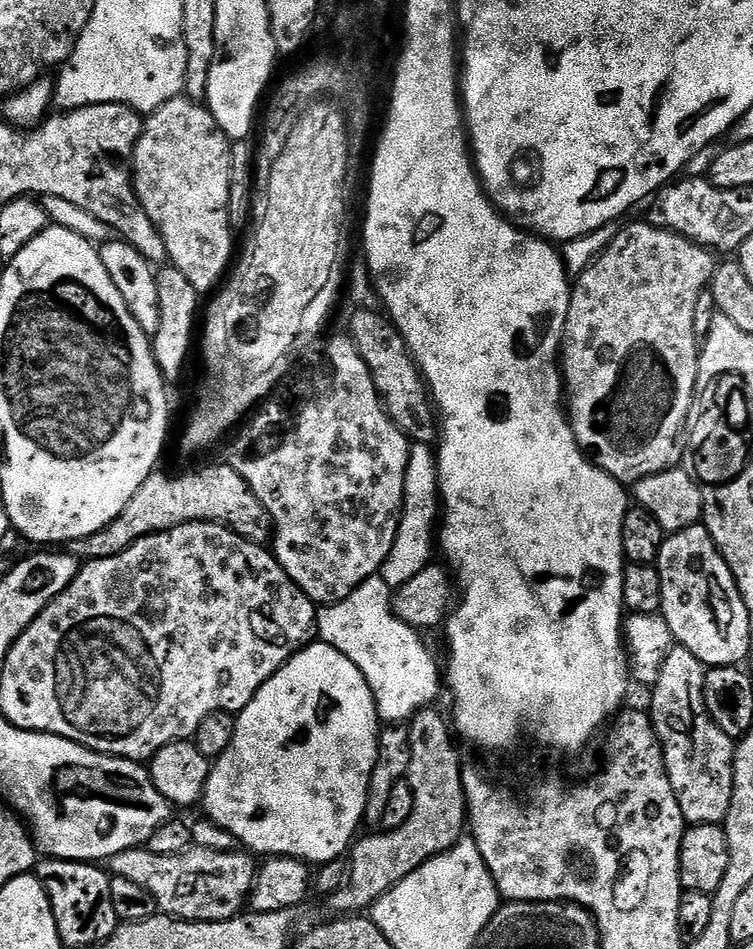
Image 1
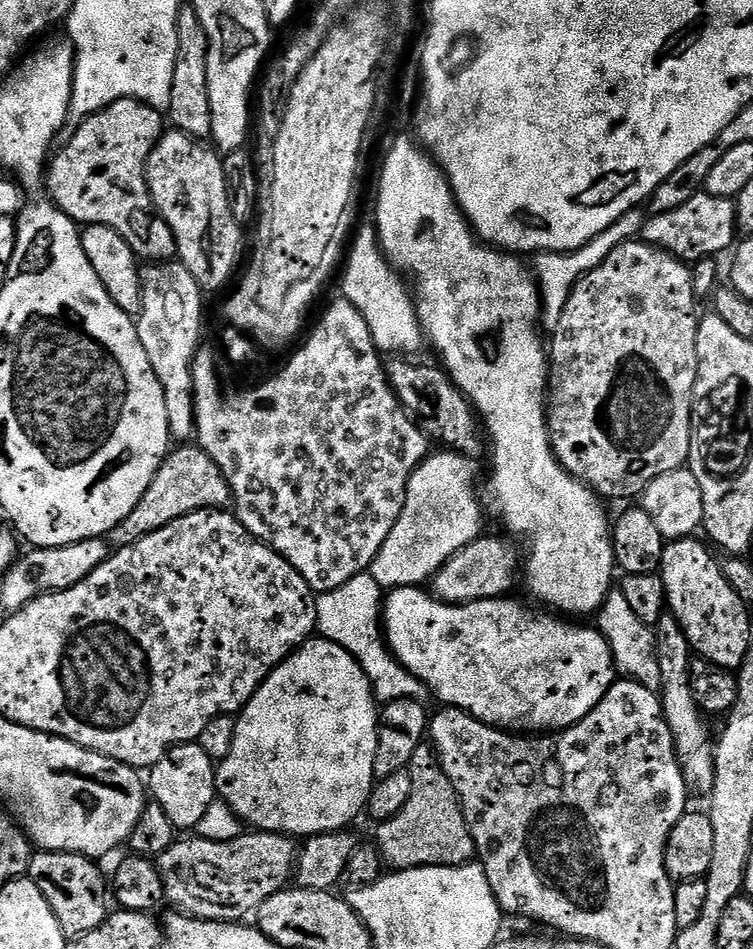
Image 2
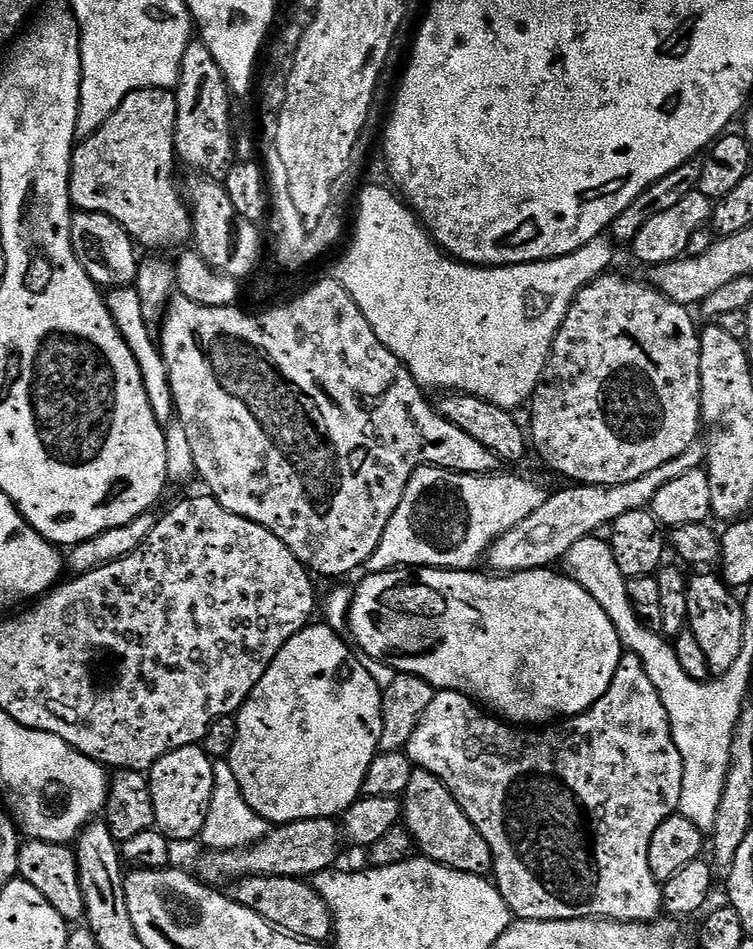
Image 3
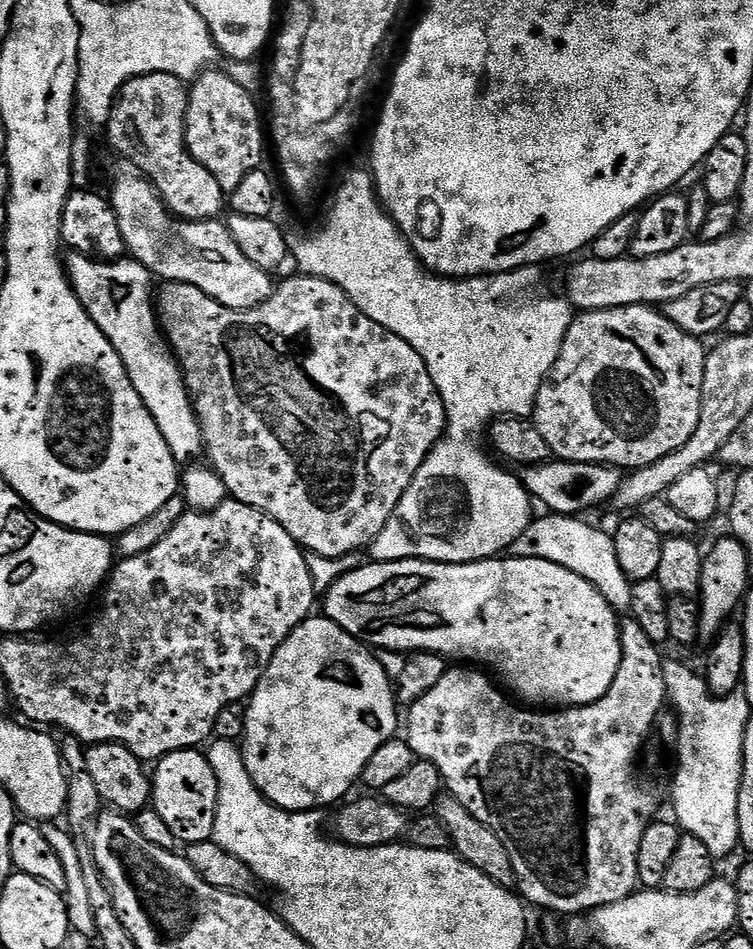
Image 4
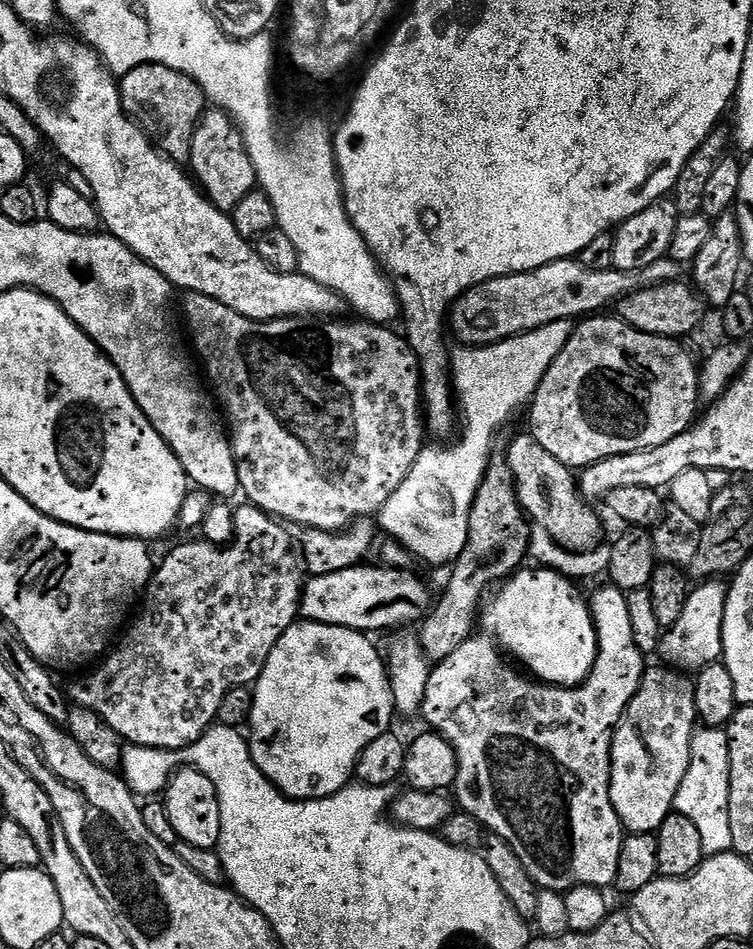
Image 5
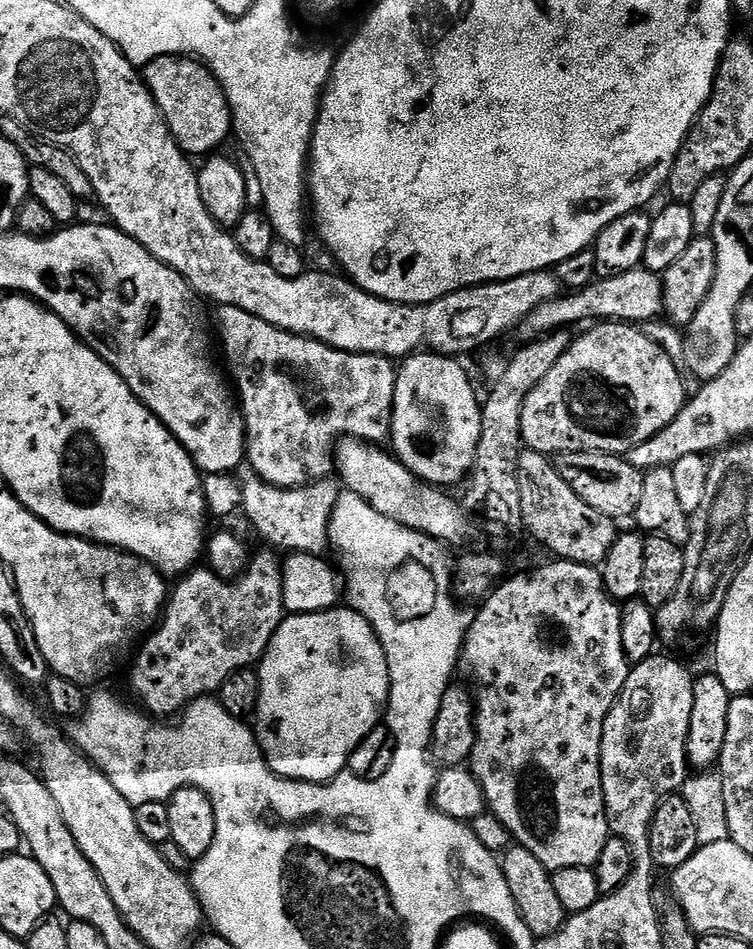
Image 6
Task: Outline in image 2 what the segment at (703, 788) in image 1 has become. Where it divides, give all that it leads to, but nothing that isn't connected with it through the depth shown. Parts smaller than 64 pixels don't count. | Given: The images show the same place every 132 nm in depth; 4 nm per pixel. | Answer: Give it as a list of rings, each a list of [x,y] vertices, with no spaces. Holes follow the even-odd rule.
[[[665,614],[660,623],[655,625],[656,657],[660,671],[658,695],[664,705],[664,717],[672,731],[676,743],[676,756],[680,759],[680,769],[689,789],[700,786],[711,789],[715,782],[714,744],[708,738],[708,728],[704,725],[705,713],[701,712],[690,686],[690,666],[694,659],[692,647],[688,645],[682,626],[670,614]]]

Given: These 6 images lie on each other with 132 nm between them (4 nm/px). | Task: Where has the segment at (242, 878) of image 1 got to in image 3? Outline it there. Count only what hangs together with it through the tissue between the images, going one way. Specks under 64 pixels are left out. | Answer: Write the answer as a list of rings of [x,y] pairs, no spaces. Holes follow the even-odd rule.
[[[306,818],[273,827],[263,840],[248,848],[205,851],[194,867],[198,879],[209,886],[220,886],[224,879],[235,882],[247,876],[294,876],[311,878],[329,871],[340,852],[342,828],[332,818]]]

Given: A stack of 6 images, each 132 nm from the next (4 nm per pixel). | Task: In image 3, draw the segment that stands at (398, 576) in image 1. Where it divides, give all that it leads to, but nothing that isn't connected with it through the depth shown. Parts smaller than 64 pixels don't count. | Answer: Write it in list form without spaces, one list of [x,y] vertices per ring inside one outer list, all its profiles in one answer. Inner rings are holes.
[[[419,468],[402,494],[402,502],[394,508],[394,518],[382,534],[382,542],[374,554],[370,554],[366,568],[369,573],[391,572],[394,568],[450,568],[472,570],[481,563],[488,547],[508,530],[514,530],[522,518],[530,518],[542,502],[549,497],[536,484],[491,484],[488,476],[466,476],[463,472],[452,472],[448,468]]]

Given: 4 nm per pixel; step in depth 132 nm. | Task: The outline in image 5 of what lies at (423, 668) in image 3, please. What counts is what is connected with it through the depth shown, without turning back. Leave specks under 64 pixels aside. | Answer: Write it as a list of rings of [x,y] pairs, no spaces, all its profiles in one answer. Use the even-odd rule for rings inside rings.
[[[391,566],[364,567],[313,575],[304,585],[300,616],[313,624],[333,624],[353,628],[355,632],[373,634],[384,632],[387,628],[400,628],[403,624],[419,625],[429,615],[434,596],[428,593],[427,586],[414,573]],[[539,566],[528,567],[513,572],[499,585],[500,593],[487,601],[488,609],[486,604],[482,612],[483,631],[513,661],[521,660],[535,679],[574,688],[590,674],[598,650],[596,624],[592,621],[589,601],[580,597],[576,589],[579,587],[561,572]]]

